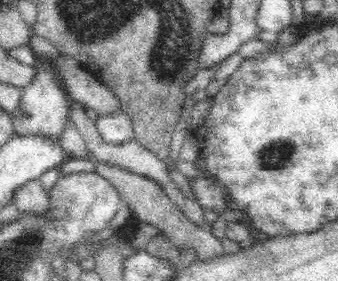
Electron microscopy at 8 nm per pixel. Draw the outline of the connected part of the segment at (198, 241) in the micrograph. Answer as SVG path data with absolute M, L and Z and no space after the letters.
M89 151L87 160L93 163L95 172L100 177L107 179L118 190L122 203L125 202L132 209L138 221L144 221L144 223L159 228L162 231L161 233L165 235L166 240L170 240L179 251L182 251L184 247L194 247L197 252L197 261L206 261L206 259L214 259L214 257L222 257L226 254L221 241L218 241L211 231L198 228L170 201L158 180L140 176L140 174L126 168L96 160L96 157L92 156L92 152Z

